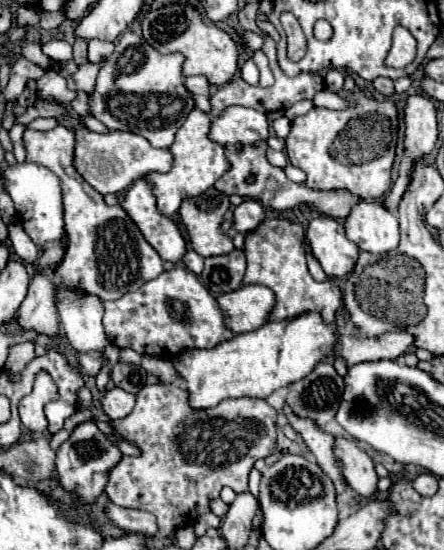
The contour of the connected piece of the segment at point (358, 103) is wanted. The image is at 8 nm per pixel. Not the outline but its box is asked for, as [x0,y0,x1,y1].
[285,92,397,200]

